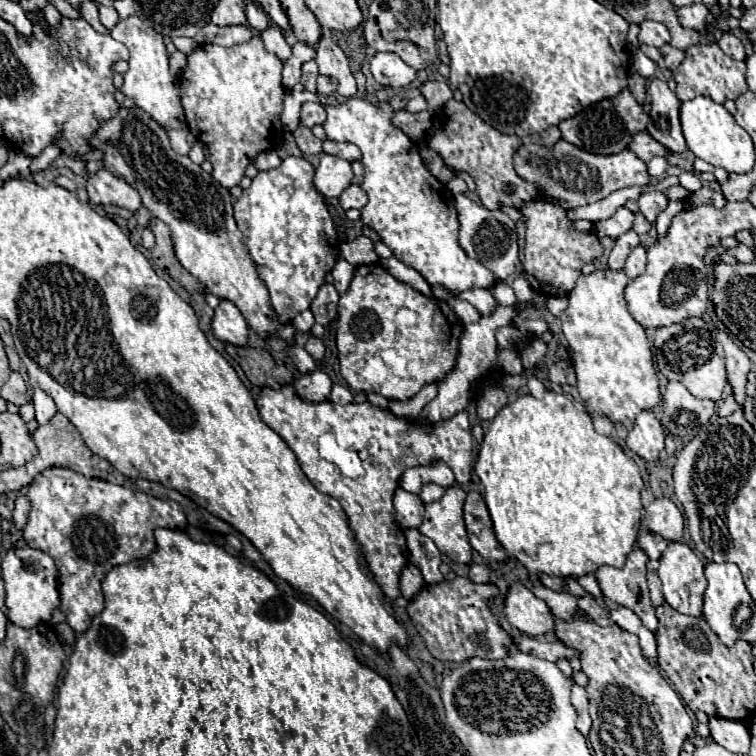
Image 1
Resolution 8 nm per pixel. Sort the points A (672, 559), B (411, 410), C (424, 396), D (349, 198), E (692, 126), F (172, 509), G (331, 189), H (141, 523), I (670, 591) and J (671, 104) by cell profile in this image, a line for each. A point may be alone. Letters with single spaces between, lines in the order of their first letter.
A I
B C
D
E
F H
G
J

